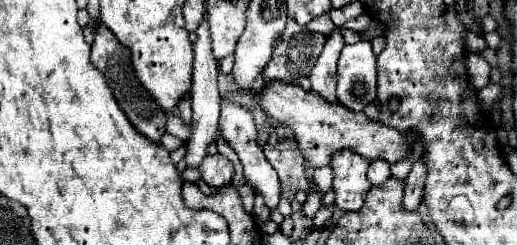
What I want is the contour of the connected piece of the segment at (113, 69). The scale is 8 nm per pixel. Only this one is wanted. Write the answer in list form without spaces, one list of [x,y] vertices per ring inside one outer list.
[[[98,25],[98,29],[96,29],[96,39],[92,45],[92,65],[104,73],[106,83],[114,93],[114,99],[118,101],[120,109],[126,113],[130,123],[136,127],[136,131],[142,133],[146,139],[160,143],[160,137],[166,133],[166,117],[168,115],[162,111],[162,107],[156,105],[156,101],[148,95],[148,91],[144,91],[140,81],[136,79],[132,59],[130,59],[130,49],[124,47],[112,35],[112,31],[108,31],[108,27],[104,27],[104,25]]]

